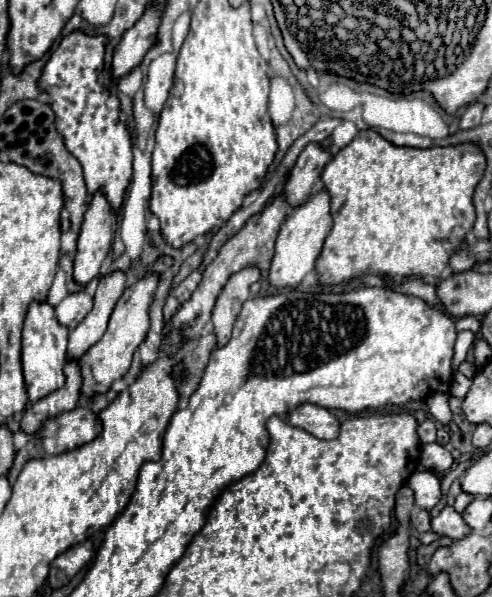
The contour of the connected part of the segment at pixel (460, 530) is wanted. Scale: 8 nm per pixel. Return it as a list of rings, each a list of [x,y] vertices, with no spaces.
[[[446,506],[436,518],[432,518],[432,530],[448,538],[464,538],[472,532],[472,528],[464,522],[462,514],[454,510],[454,506]]]

